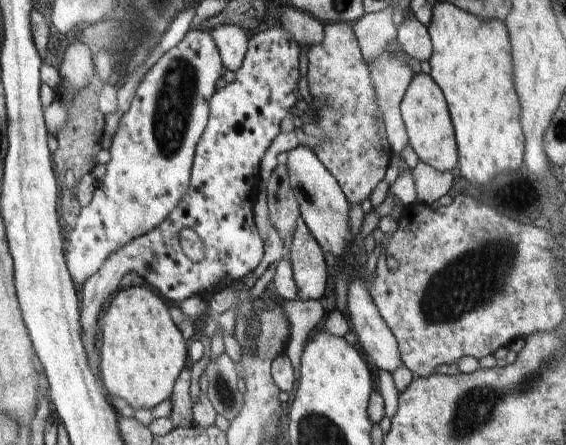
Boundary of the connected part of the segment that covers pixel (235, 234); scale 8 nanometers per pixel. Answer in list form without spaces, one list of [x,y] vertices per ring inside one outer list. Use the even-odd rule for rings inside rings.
[[[279,27],[250,36],[245,58],[239,70],[235,72],[235,80],[227,83],[221,90],[216,90],[209,101],[208,123],[196,144],[189,186],[185,196],[181,198],[181,203],[177,204],[177,208],[157,228],[134,238],[110,254],[102,268],[84,282],[80,293],[79,324],[81,324],[83,346],[89,358],[95,352],[97,318],[103,310],[103,304],[119,288],[120,279],[125,274],[129,272],[139,274],[149,287],[163,294],[165,300],[179,302],[191,296],[213,297],[224,288],[235,289],[245,275],[259,266],[259,262],[264,257],[264,246],[254,221],[254,206],[260,186],[261,161],[269,146],[281,132],[281,121],[296,111],[298,100],[293,91],[297,89],[301,78],[299,62],[301,62],[301,48],[295,42],[295,38],[287,34],[287,30]],[[182,228],[195,230],[197,236],[201,238],[205,246],[203,262],[191,262],[183,254],[178,237]]]

